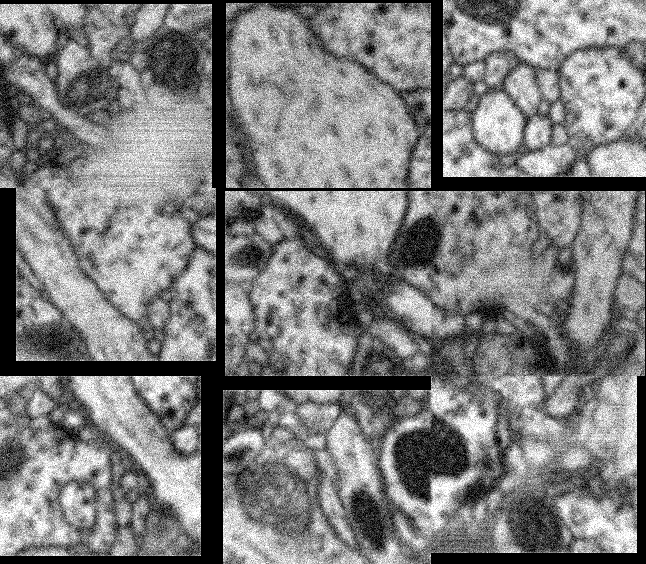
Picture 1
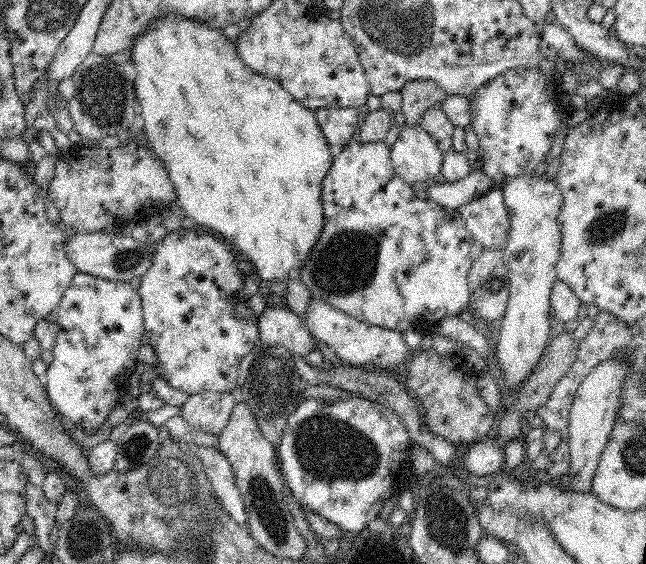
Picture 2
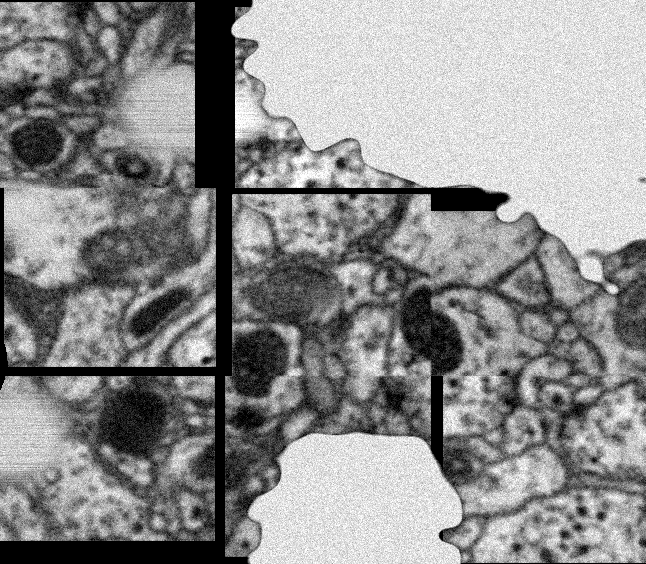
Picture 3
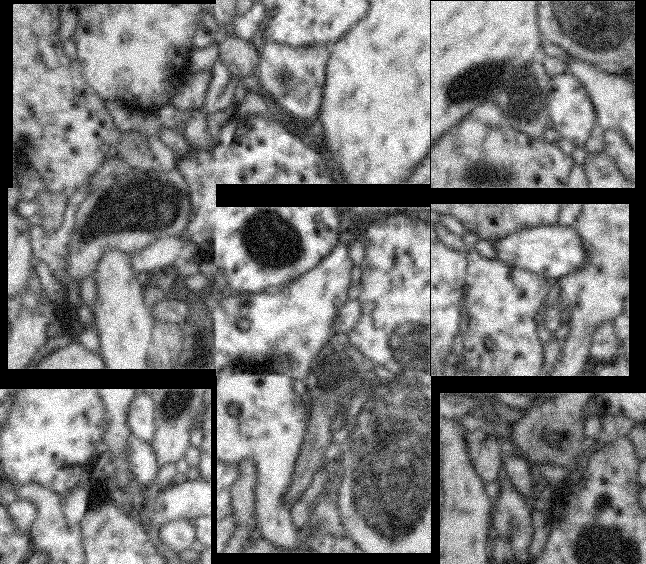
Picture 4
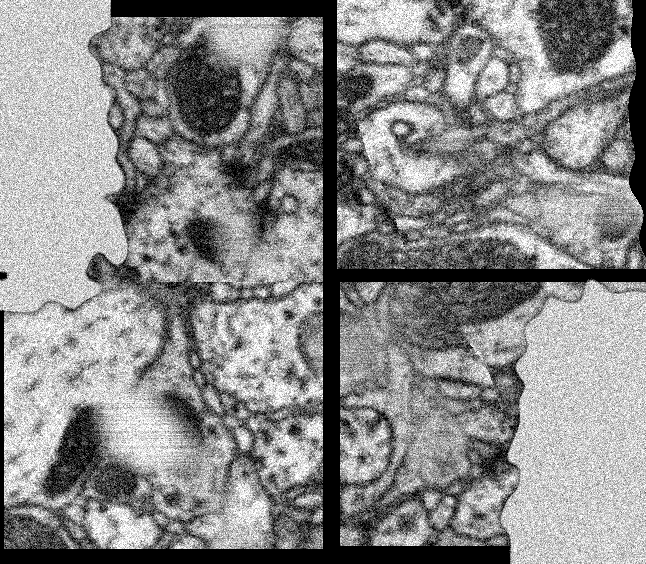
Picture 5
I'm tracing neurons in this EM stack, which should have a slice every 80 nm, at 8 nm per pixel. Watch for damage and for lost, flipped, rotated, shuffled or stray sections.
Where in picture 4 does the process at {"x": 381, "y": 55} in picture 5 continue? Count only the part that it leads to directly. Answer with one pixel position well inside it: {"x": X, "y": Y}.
{"x": 140, "y": 413}

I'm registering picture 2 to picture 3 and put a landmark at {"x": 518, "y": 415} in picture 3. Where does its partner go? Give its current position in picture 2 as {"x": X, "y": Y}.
{"x": 463, "y": 213}

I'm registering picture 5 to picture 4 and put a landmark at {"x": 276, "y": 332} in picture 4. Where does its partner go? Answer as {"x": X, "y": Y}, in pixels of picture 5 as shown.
{"x": 300, "y": 234}

